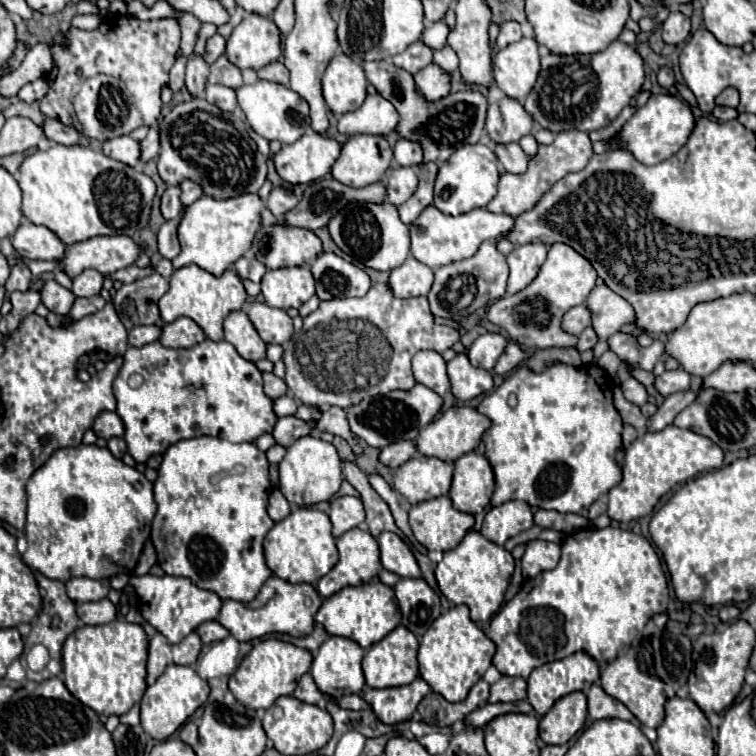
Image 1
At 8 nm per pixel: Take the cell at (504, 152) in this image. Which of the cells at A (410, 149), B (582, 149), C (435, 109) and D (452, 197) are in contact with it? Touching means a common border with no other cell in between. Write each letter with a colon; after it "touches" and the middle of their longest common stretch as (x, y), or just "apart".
A: apart
B: touches (517, 173)
C: apart
D: touches (496, 157)

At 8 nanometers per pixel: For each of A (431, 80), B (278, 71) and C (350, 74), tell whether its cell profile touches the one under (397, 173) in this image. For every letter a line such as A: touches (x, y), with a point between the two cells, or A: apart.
A: apart
B: apart
C: apart

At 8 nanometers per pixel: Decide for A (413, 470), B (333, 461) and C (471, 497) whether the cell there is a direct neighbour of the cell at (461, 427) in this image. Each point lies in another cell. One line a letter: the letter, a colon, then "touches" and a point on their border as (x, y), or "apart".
A: touches (438, 458)
B: apart
C: touches (463, 454)

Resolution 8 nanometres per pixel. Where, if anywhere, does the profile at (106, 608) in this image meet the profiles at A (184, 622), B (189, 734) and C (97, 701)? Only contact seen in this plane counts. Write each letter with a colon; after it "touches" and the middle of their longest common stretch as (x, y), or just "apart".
A: apart
B: apart
C: touches (98, 624)

